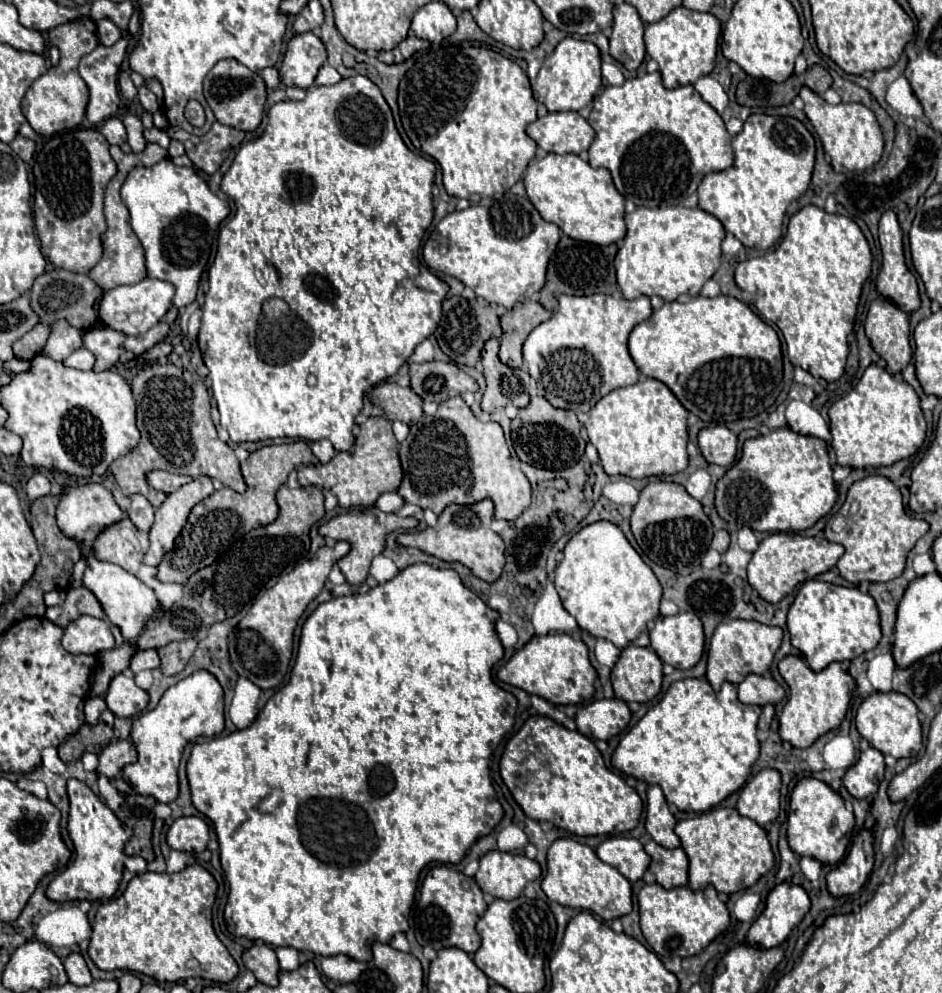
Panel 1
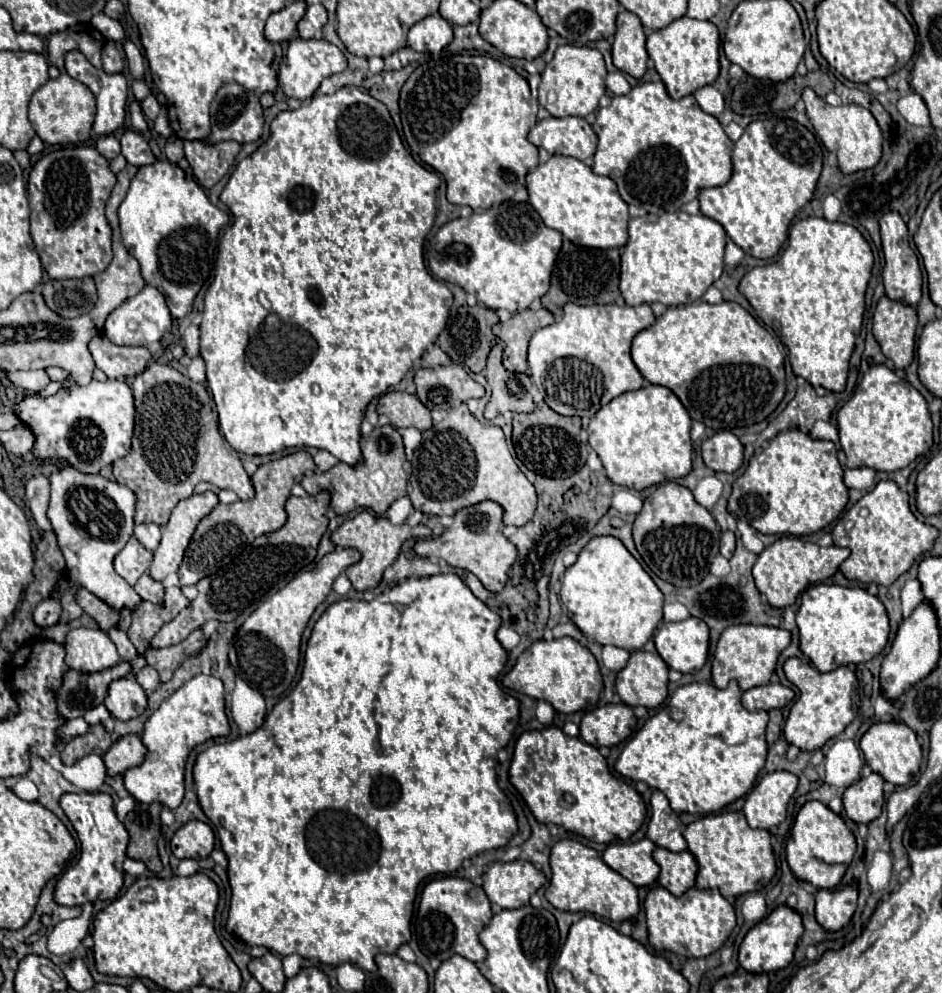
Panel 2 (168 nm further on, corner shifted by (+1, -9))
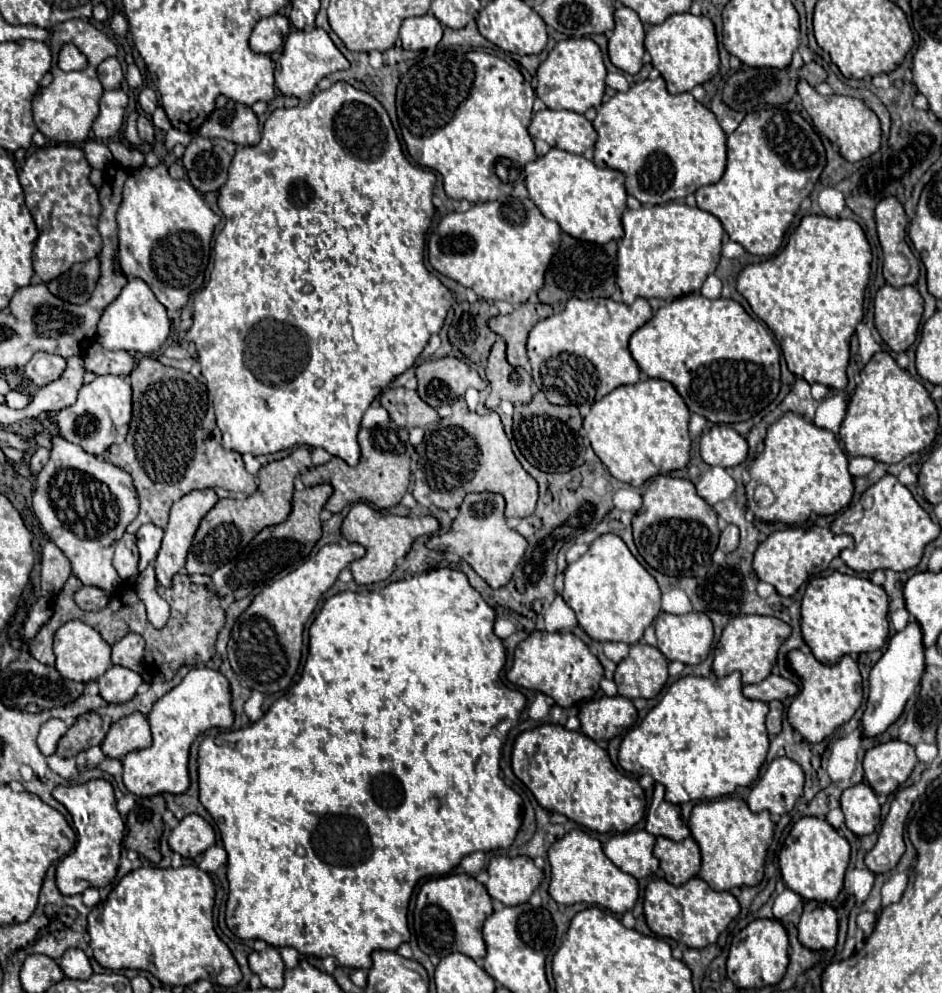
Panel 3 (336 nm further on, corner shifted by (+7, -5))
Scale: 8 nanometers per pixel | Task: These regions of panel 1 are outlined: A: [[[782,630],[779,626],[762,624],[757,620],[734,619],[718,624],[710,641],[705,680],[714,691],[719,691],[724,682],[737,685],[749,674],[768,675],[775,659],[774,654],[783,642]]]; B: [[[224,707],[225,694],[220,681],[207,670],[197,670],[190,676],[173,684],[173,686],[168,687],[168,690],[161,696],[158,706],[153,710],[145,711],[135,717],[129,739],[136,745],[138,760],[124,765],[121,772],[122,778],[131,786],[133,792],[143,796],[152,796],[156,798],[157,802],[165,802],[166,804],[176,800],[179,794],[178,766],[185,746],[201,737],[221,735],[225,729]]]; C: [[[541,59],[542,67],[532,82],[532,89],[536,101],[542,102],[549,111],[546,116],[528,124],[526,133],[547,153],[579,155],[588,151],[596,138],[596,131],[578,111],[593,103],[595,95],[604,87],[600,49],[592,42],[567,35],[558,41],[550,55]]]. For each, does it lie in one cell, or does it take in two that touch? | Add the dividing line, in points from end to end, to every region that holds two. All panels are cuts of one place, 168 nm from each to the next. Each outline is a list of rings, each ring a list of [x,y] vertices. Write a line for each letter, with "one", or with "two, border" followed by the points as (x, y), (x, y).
A: one
B: one
C: two, border (548, 111), (563, 111), (577, 111)

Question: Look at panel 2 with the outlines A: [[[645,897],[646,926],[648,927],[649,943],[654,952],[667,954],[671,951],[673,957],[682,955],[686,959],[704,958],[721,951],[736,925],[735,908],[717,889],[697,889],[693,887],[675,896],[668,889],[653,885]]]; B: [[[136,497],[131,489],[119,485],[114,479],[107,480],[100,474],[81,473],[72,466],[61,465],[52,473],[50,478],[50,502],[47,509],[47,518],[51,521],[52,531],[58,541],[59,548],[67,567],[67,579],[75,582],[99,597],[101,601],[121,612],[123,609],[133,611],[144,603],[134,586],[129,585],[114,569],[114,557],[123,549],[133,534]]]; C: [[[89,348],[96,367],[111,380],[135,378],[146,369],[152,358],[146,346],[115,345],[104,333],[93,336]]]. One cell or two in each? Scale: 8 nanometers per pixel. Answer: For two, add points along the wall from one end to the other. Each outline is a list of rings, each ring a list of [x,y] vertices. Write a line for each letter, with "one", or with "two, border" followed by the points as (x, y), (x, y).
A: one
B: one
C: one

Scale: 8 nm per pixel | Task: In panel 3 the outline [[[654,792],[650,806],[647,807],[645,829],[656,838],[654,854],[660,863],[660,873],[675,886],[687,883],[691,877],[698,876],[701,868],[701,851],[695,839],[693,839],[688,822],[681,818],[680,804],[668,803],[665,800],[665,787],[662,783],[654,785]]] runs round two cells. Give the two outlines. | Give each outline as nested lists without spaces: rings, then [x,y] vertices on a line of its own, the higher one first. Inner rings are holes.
[[[662,783],[654,785],[650,806],[647,807],[645,829],[655,838],[667,837],[673,841],[683,841],[691,834],[688,822],[681,818],[680,804],[665,800],[665,787]]]
[[[692,836],[683,841],[673,841],[667,837],[657,837],[654,854],[660,863],[660,873],[675,886],[687,883],[698,876],[701,868],[701,851]]]

